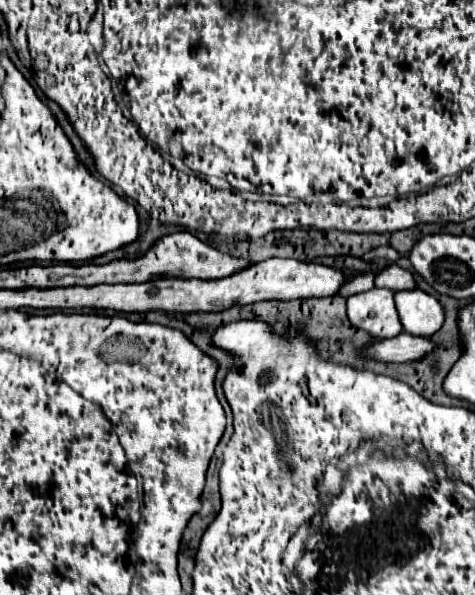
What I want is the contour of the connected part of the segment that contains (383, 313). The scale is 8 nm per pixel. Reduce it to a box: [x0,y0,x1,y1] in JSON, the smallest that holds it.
[347,287,403,339]

